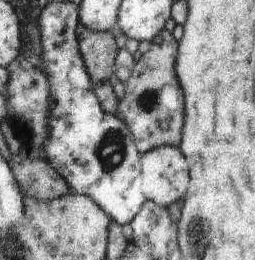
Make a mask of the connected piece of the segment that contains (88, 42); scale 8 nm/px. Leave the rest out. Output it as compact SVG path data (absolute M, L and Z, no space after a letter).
M78 23L75 30L80 56L84 60L86 72L93 83L110 80L114 74L114 58L116 56L116 40L114 33L94 32Z

